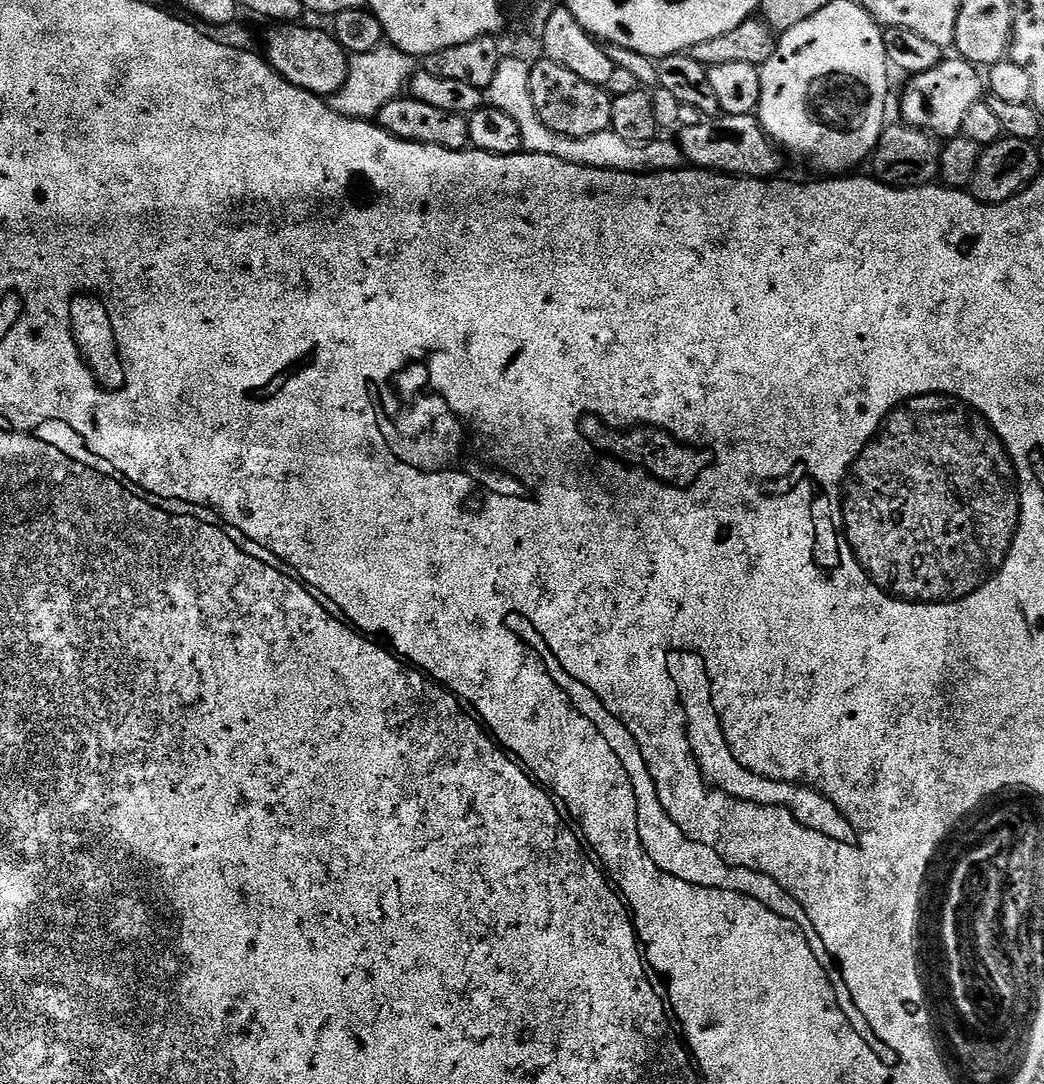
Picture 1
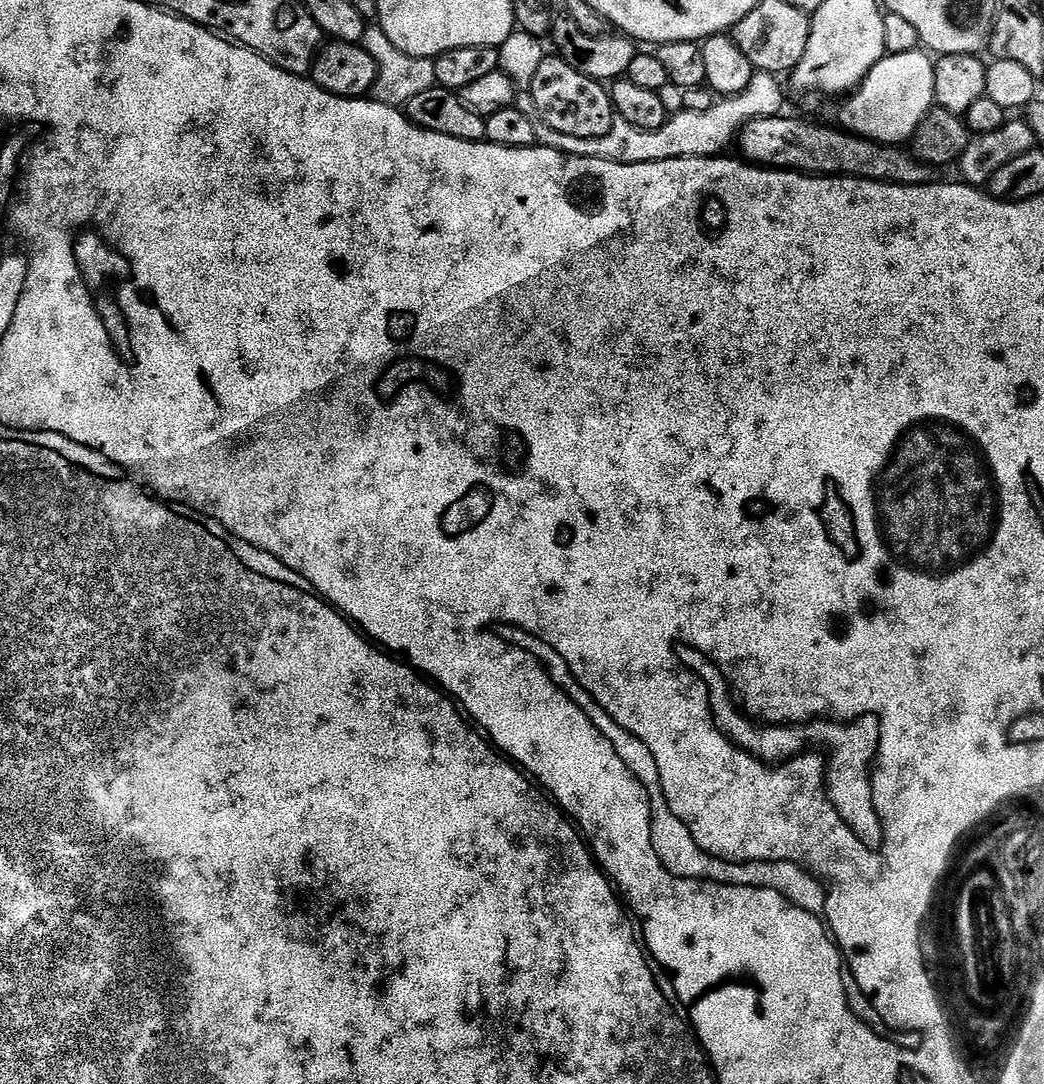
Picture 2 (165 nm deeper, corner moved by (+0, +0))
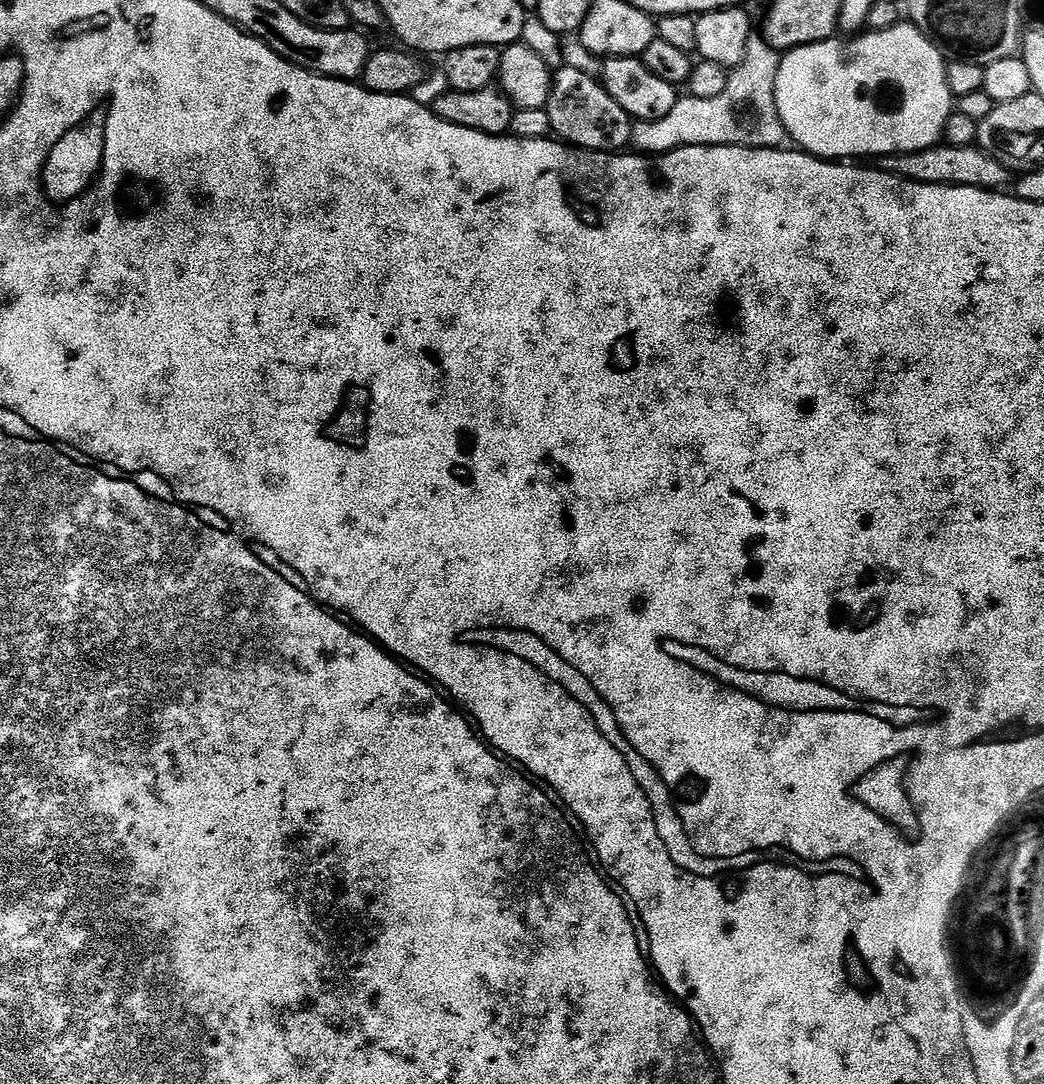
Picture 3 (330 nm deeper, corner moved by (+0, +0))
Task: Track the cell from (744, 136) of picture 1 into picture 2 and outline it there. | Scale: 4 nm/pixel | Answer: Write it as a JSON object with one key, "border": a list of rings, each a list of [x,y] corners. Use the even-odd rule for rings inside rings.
{"border":[[[788,114],[752,120],[741,130],[738,148],[739,144],[739,155],[747,163],[759,164],[762,168],[782,168],[786,172],[802,172],[806,176],[853,176],[855,180],[902,186],[930,184],[934,180],[933,169],[903,147],[879,144],[836,126],[827,128],[824,124],[791,120]]]}

